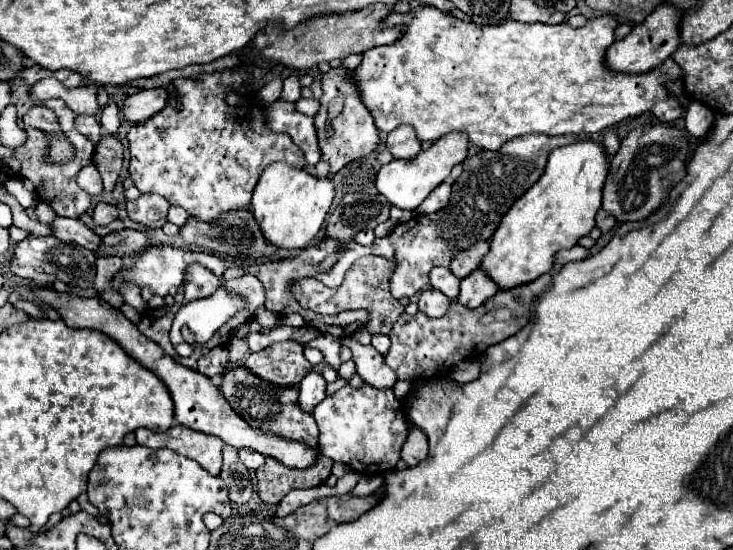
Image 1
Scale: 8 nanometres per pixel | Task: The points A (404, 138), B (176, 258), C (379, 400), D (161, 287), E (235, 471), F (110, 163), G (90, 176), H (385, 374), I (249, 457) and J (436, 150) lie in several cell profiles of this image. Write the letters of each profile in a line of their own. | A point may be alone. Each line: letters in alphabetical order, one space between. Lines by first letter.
A
B D
C
E
F
G
H
I
J

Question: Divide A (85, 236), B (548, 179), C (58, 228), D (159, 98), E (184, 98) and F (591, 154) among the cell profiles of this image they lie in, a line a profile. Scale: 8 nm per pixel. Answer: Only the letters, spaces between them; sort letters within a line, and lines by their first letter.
A C
B F
D
E

